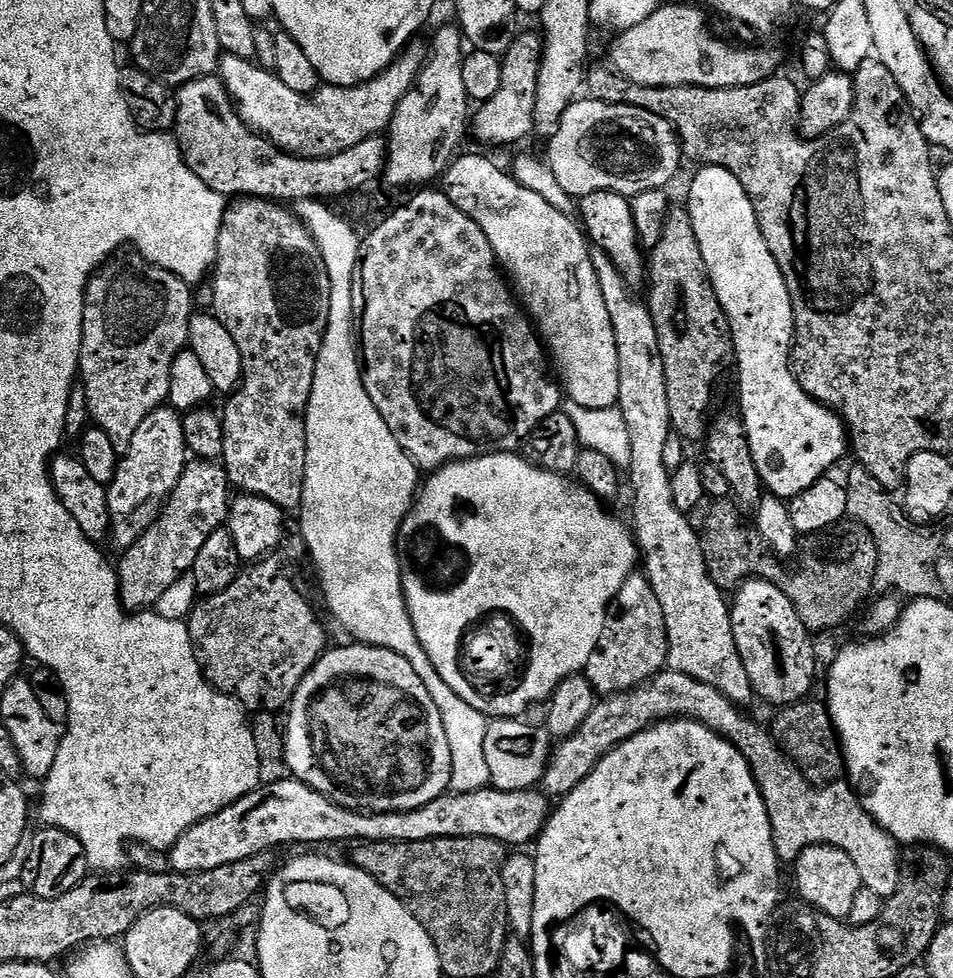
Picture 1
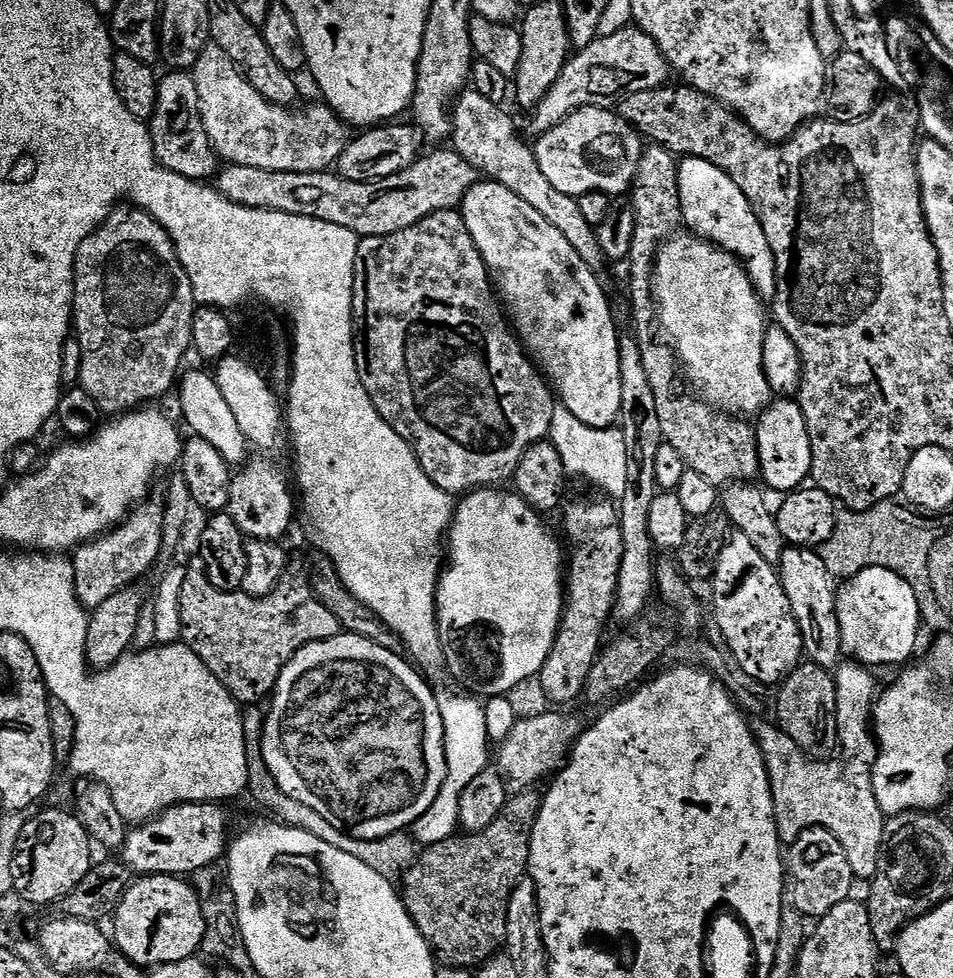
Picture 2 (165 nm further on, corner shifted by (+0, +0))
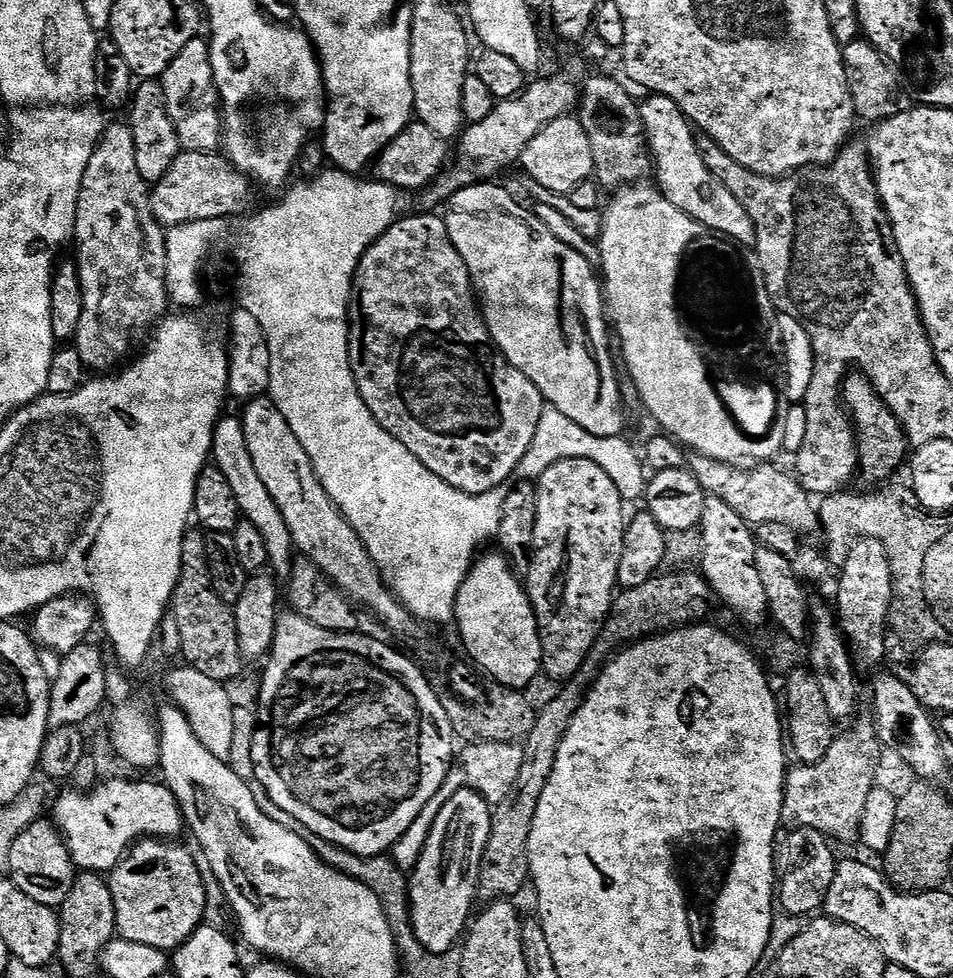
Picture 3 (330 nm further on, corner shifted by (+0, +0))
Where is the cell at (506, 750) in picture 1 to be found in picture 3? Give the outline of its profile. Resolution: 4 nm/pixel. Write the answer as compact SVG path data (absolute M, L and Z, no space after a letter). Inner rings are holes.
M461 786L448 801L440 804L440 812L430 830L430 838L424 847L422 858L418 858L416 867L411 869L411 912L414 932L423 946L434 954L442 955L450 951L469 927L470 917L473 915L472 903L478 900L484 851L489 838L492 837L492 813L490 805L473 788Z

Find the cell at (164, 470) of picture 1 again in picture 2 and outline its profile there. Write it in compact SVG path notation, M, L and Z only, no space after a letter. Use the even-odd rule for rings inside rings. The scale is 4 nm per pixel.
M141 502L124 520L123 524L107 531L95 540L80 545L71 557L74 566L74 586L76 596L85 609L91 610L102 606L106 598L114 598L123 588L133 587L136 580L143 581L158 558L162 546L163 518L165 505Z

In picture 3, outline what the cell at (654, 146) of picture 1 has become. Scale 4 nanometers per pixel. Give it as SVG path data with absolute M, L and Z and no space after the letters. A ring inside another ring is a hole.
M569 114L550 122L534 138L530 138L530 146L522 150L519 167L524 168L524 176L538 182L538 186L546 186L546 190L570 194L582 182L593 179L592 151L590 138L586 138L586 130L582 130L579 119Z

